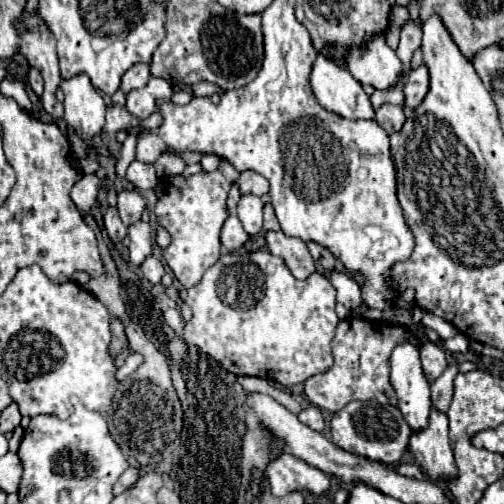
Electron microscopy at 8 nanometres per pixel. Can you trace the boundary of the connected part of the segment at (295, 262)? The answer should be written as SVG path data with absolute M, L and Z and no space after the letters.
M279 230L279 232L265 232L265 244L273 256L283 258L285 266L291 270L295 278L303 280L315 272L315 262L303 240L285 236Z

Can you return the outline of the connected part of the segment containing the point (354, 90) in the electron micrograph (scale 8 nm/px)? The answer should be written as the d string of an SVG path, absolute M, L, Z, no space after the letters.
M317 54L311 66L311 88L325 110L349 120L373 120L375 110L361 84L335 60Z

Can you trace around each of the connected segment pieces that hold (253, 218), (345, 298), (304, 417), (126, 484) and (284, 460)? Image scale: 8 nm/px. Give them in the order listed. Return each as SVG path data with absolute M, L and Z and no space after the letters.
M241 196L237 204L237 216L247 234L257 234L263 228L263 202L259 196Z
M327 272L327 276L337 290L337 302L341 302L345 308L353 308L361 304L361 288L357 286L357 282L353 282L351 278L339 272Z
M309 406L309 408L301 410L301 412L299 412L299 420L301 420L303 424L307 424L311 430L323 430L323 428L325 428L323 416L321 416L321 412L319 412L317 406Z
M127 468L127 472L123 472L123 476L117 480L115 488L113 488L113 494L121 494L123 490L131 488L139 478L139 470L137 468Z
M288 453L275 456L267 464L265 474L269 478L273 496L285 496L289 492L303 492L303 490L307 490L313 496L321 496L331 486L329 474L305 462L297 462L297 458Z

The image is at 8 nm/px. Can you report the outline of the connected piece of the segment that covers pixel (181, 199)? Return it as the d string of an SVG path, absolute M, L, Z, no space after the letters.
M197 172L191 176L169 176L163 180L163 194L157 200L155 216L157 222L171 234L171 244L163 250L163 258L173 270L175 278L185 286L193 288L205 274L205 270L215 264L221 256L219 232L229 216L227 194L231 182L219 172Z

